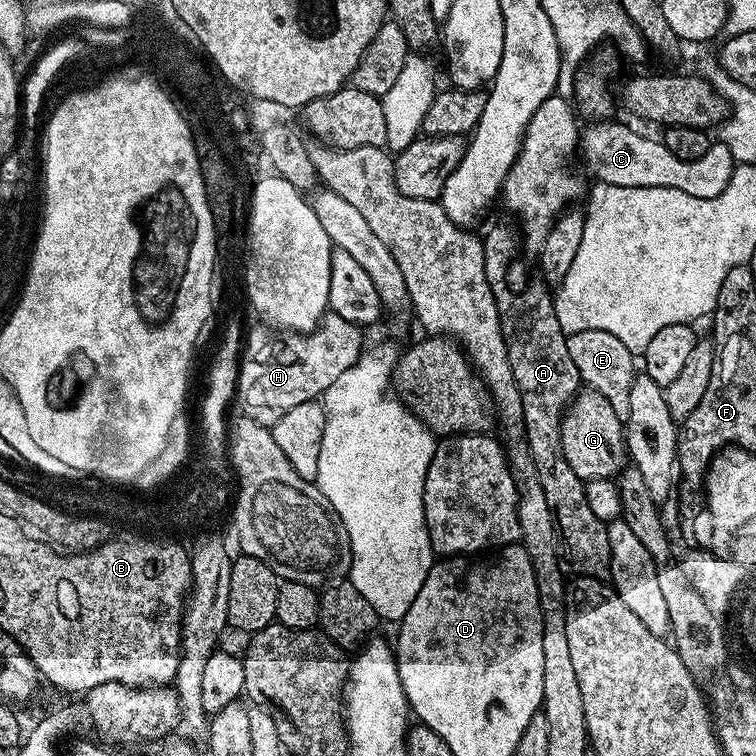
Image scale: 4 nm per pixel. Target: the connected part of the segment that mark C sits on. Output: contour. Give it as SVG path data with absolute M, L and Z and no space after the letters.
M589 123L580 138L579 151L582 156L584 152L584 164L599 183L623 188L669 188L682 190L682 194L693 198L713 200L726 189L736 170L736 160L722 143L712 143L702 158L680 160L659 139L651 140L624 124L612 123Z

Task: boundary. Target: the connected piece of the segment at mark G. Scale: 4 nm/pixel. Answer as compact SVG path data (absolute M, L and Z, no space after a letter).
M589 387L577 392L564 411L560 423L560 445L566 462L570 462L570 470L574 470L574 474L585 482L598 478L613 479L628 460L625 421L614 414L610 402L606 402L602 394Z

